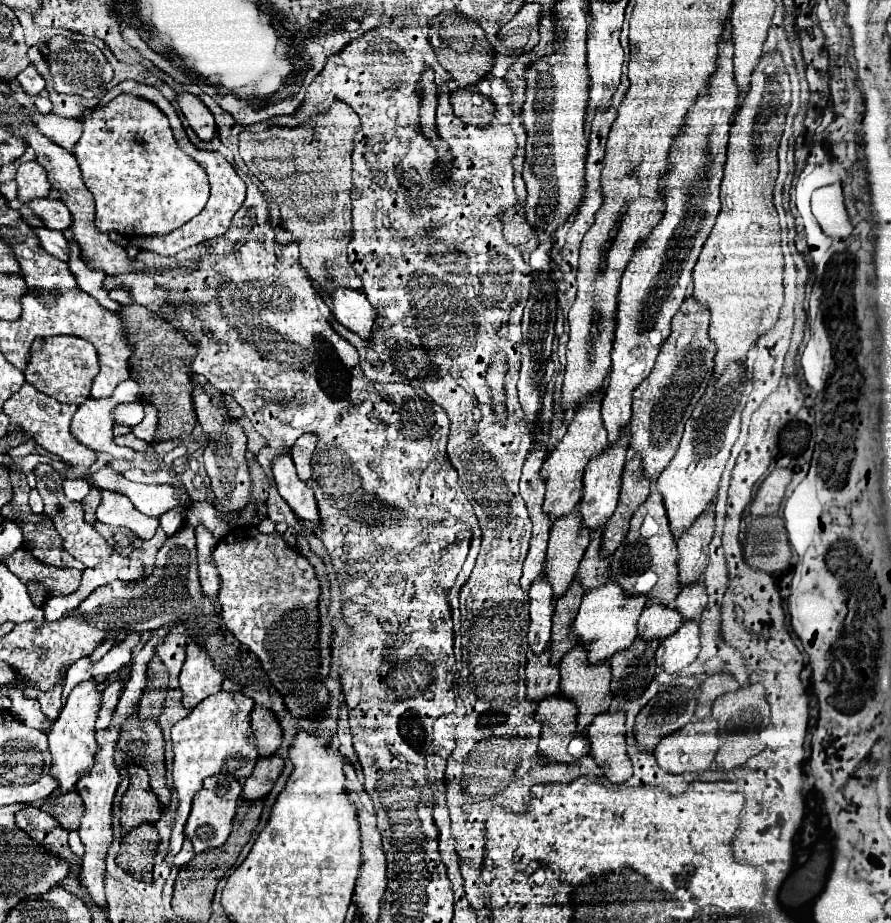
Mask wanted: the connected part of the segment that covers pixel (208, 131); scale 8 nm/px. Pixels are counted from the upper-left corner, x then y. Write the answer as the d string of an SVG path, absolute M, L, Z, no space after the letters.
M178 94L176 96L176 104L184 112L190 128L202 140L210 140L212 134L214 134L214 130L216 130L216 124L214 124L212 112L204 106L204 102L198 96L194 96L194 94Z

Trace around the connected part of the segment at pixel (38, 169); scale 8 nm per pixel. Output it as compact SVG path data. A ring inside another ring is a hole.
M34 160L18 166L16 184L18 184L20 202L28 202L38 196L48 196L48 192L50 192L50 182L46 180L46 170Z

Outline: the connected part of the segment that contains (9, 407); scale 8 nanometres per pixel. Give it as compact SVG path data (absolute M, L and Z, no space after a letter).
M24 382L22 388L12 398L8 398L4 402L4 412L10 418L8 432L12 432L12 430L18 428L18 430L22 430L26 434L26 438L34 438L36 444L40 444L44 450L58 454L62 458L62 462L66 462L66 464L70 464L74 468L72 476L68 476L68 478L80 478L80 476L84 476L86 474L86 468L96 458L90 448L86 448L84 444L80 444L70 434L70 420L72 420L76 408L78 406L74 406L74 404L62 404L62 402L58 402L54 398L44 396L42 392L34 390L28 382Z

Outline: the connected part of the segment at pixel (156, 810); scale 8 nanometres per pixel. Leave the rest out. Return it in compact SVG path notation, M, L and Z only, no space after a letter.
M126 764L130 786L120 802L120 822L124 830L132 830L142 822L156 822L162 806L148 784L148 774L138 764Z

